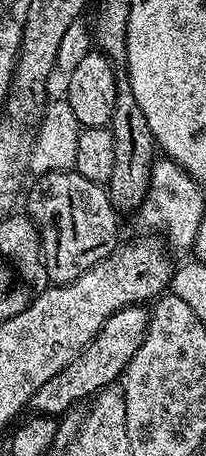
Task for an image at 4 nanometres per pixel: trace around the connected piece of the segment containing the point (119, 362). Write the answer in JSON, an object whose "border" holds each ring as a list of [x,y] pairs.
{"border":[[[129,305],[116,311],[87,343],[86,348],[81,349],[76,359],[72,359],[68,367],[56,371],[56,375],[52,375],[52,379],[48,379],[48,383],[44,383],[44,387],[40,387],[36,395],[32,395],[29,408],[38,415],[58,417],[69,409],[81,406],[103,389],[111,388],[115,384],[114,380],[117,382],[123,376],[129,367],[129,361],[144,342],[150,312],[146,305]]]}

